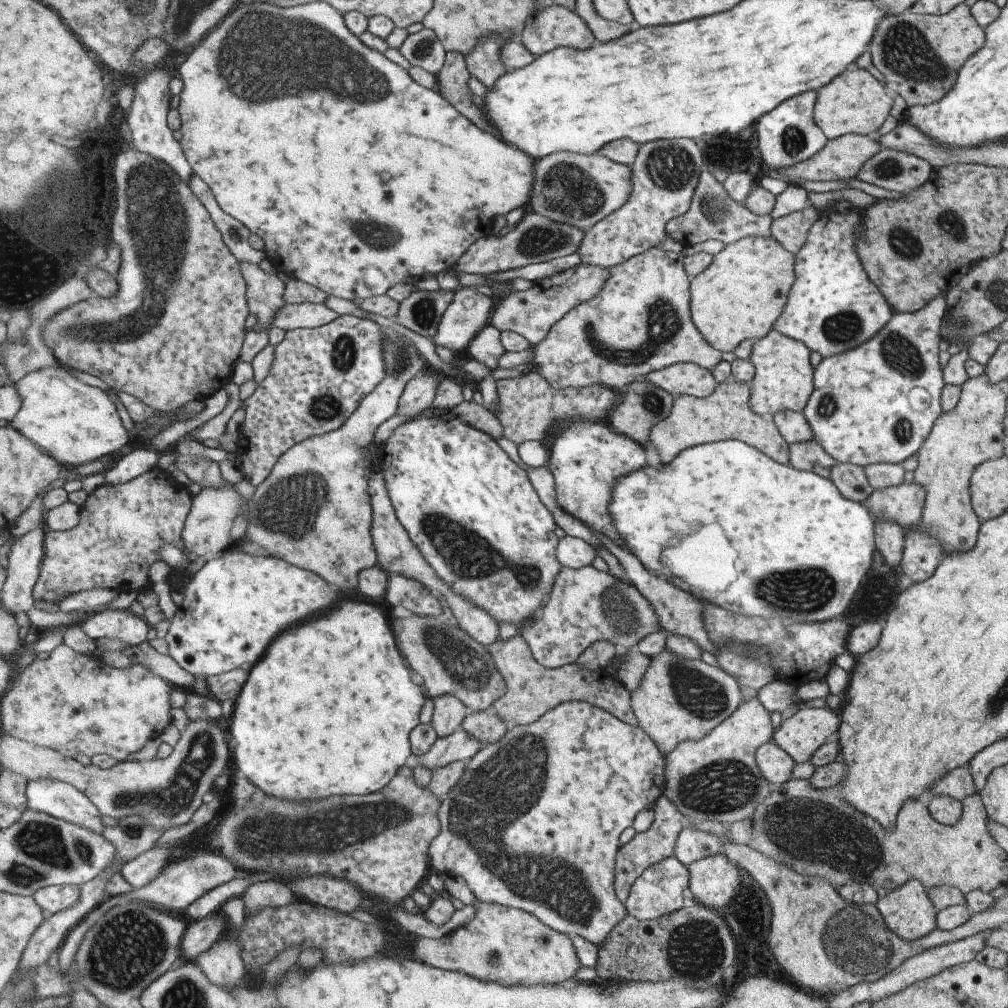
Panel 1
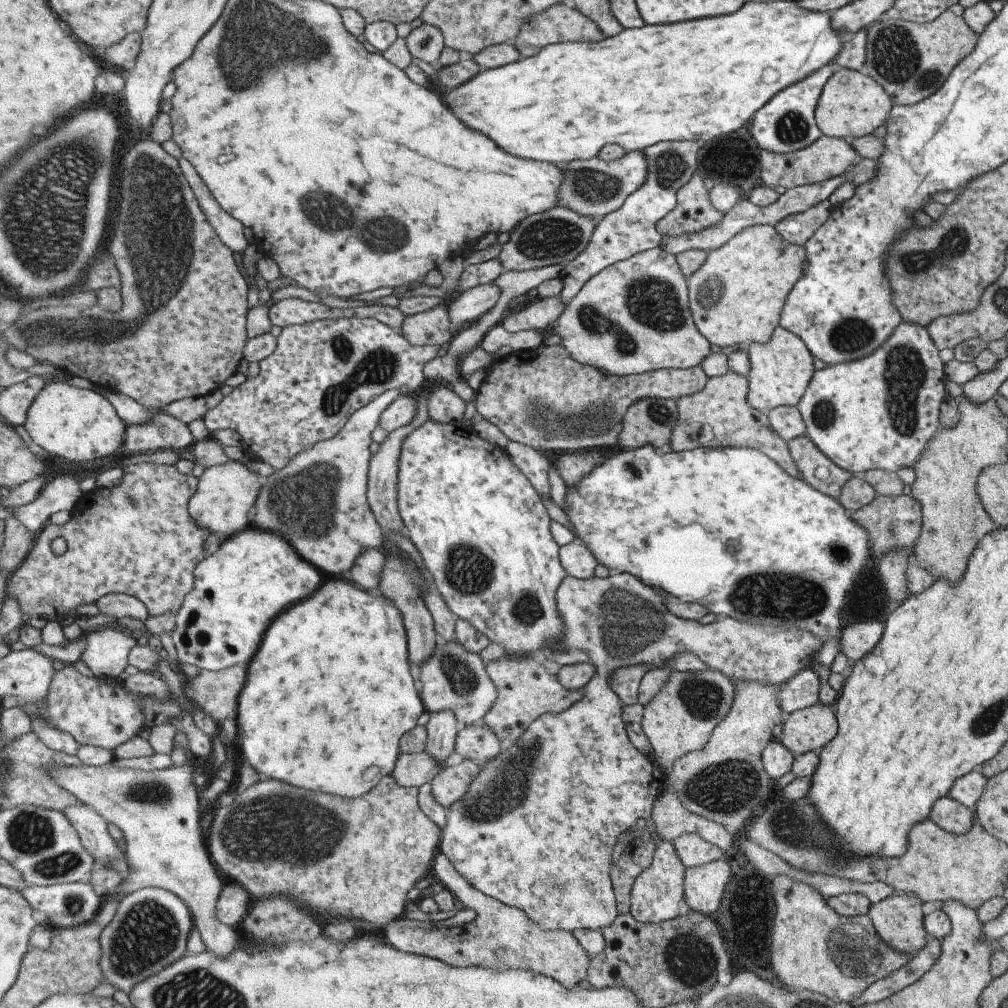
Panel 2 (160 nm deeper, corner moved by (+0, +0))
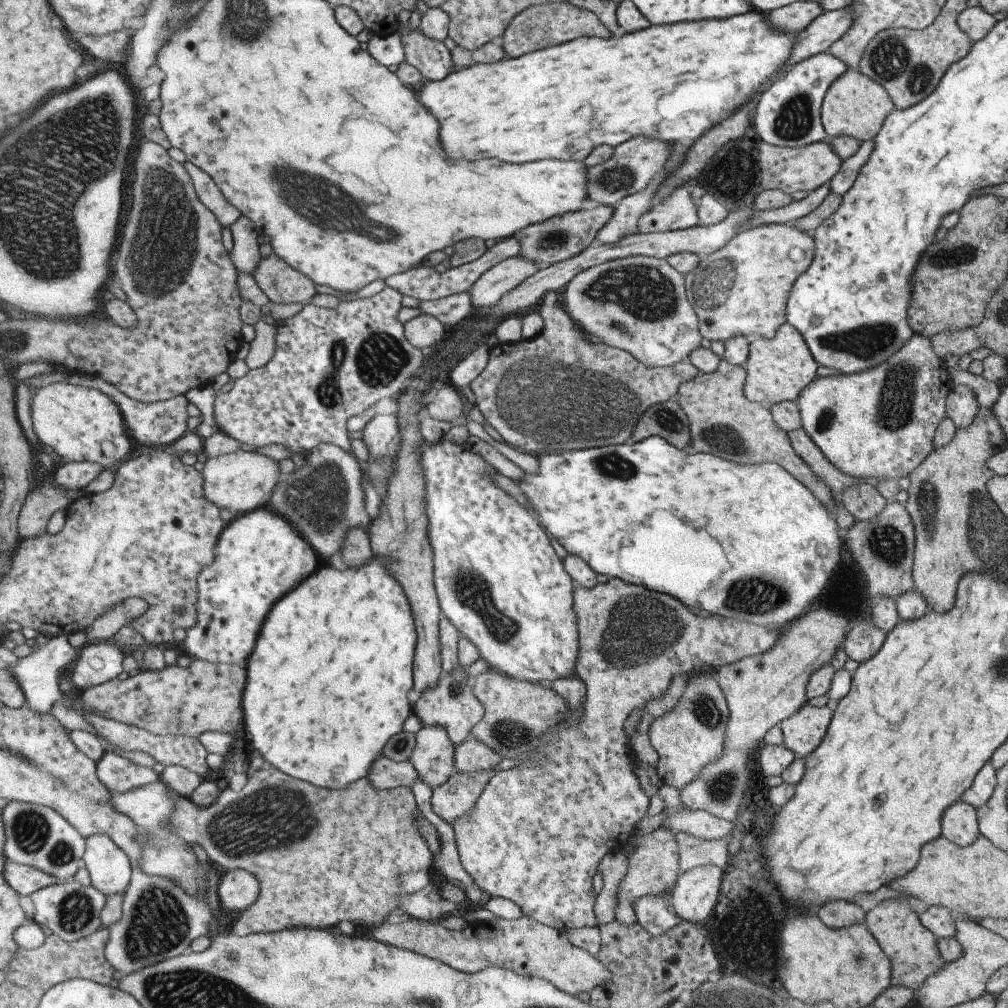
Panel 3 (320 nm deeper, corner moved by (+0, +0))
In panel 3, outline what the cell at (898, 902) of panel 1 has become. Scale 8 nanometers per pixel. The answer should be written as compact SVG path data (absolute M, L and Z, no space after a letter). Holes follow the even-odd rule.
M906 898L881 901L864 916L863 924L890 960L891 985L916 991L927 977L938 973L947 963L938 958L938 939L921 924Z

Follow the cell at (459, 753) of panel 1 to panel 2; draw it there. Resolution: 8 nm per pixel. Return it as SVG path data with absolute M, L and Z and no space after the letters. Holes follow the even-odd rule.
M401 753L391 776L404 787L421 788L432 783L443 767L429 753Z

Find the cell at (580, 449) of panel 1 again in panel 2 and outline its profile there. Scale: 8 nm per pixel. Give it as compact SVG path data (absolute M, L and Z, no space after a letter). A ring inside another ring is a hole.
M599 449L567 453L558 458L556 466L566 482L568 490L574 489L592 474L598 464L604 463L613 453L612 450Z

